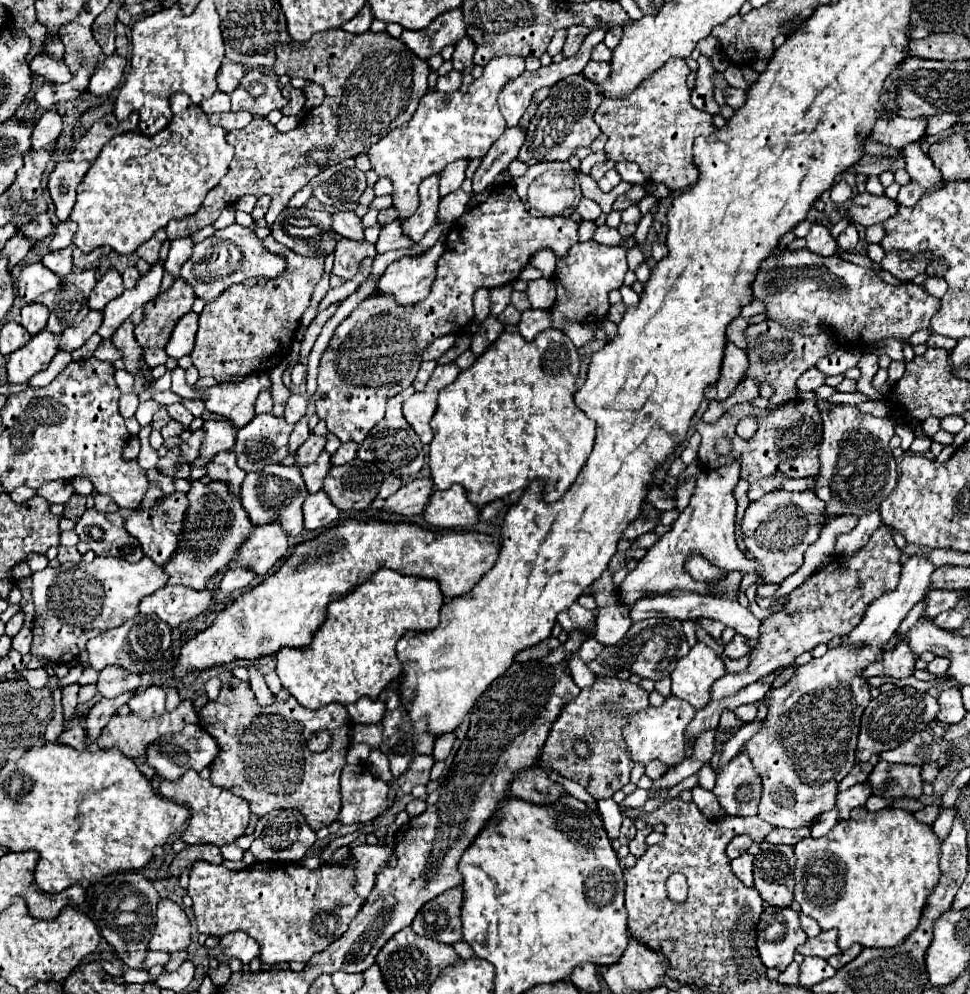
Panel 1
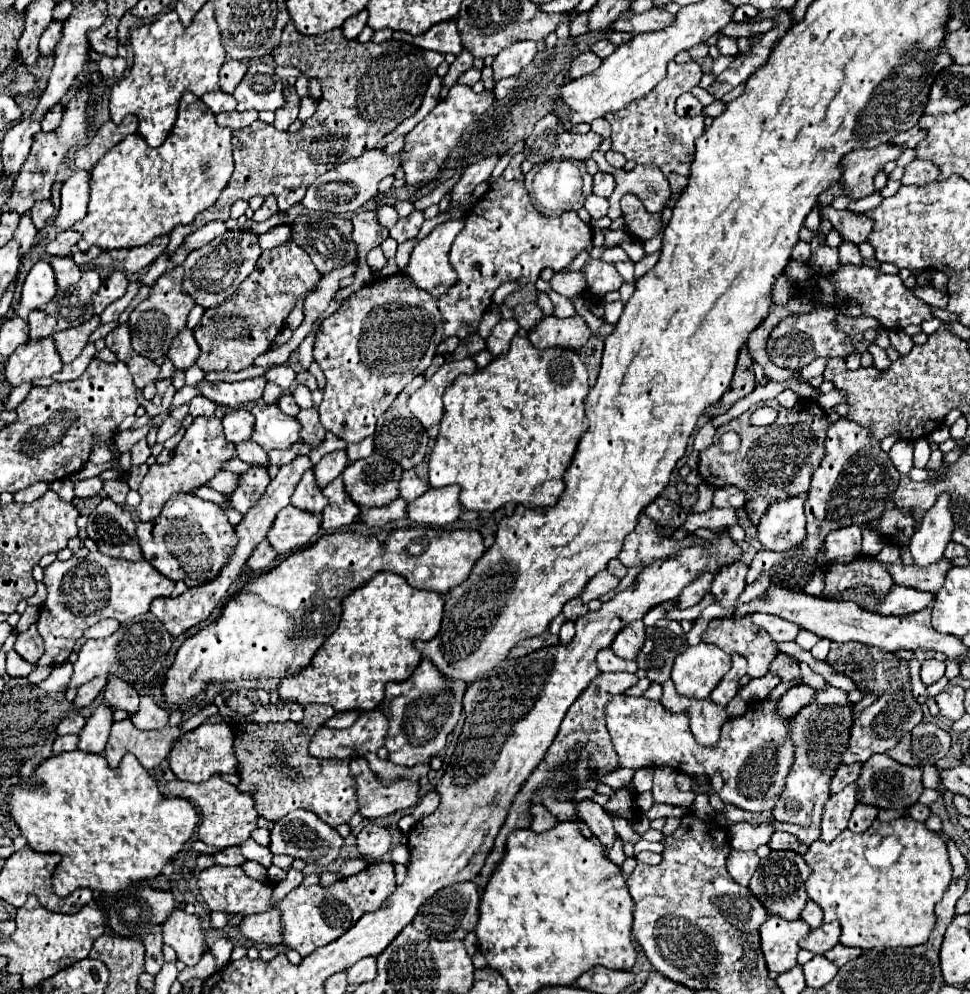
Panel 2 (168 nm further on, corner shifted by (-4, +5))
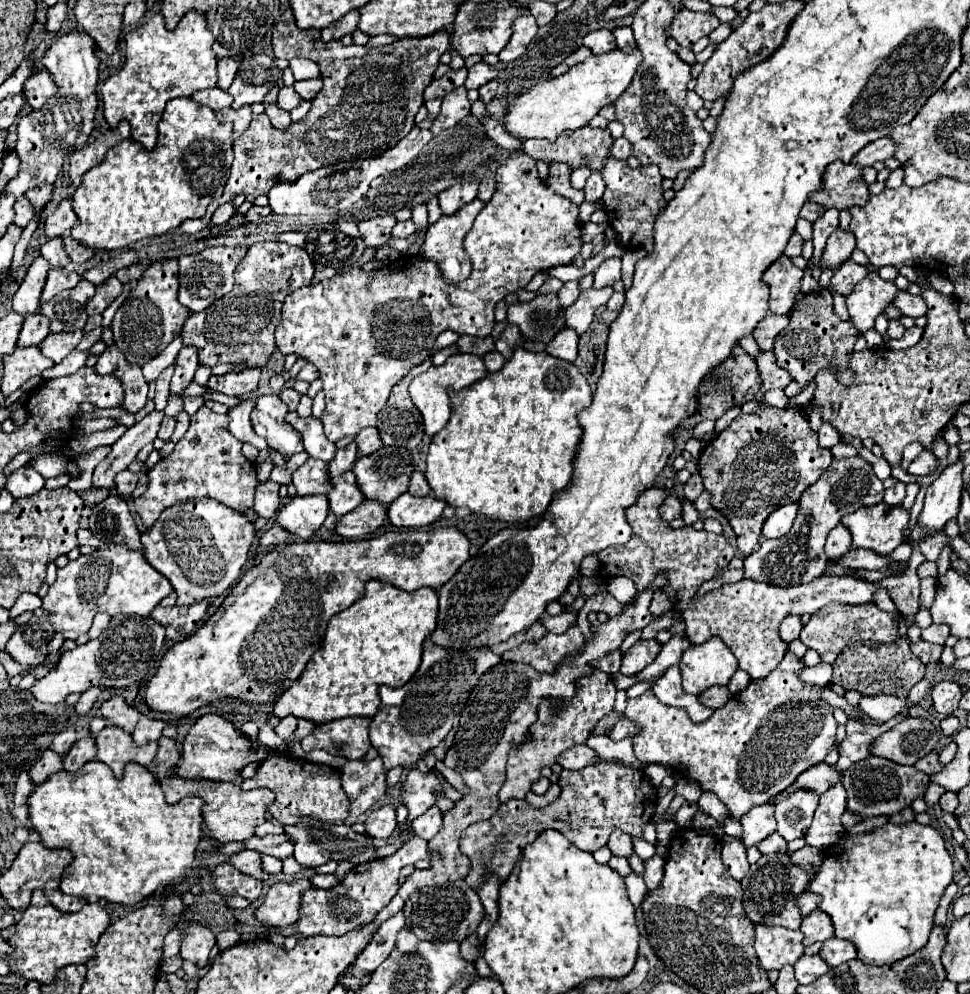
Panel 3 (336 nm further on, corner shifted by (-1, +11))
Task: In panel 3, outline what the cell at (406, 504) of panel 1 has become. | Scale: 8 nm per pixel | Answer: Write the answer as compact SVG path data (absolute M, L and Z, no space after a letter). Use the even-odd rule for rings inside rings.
M364 500L356 510L348 512L336 522L336 532L340 536L346 536L348 540L364 538L384 524L384 520L388 518L386 512L388 510L376 500Z

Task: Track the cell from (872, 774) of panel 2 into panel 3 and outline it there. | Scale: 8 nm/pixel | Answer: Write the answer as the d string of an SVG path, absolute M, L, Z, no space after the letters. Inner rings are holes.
M868 756L866 760L852 764L842 776L842 784L848 792L848 810L852 810L864 818L880 816L880 814L892 816L892 814L904 810L906 806L912 804L914 798L924 796L928 782L930 782L930 776L920 772L918 768L902 766L902 764L896 764L896 762L880 758L880 756Z

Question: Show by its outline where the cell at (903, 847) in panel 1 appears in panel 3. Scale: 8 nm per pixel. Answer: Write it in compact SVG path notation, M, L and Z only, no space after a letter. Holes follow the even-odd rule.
M910 822L910 824L902 824L902 826L894 826L894 824L886 824L886 826L880 826L880 828L874 828L870 832L864 832L866 840L870 840L868 844L854 844L854 834L844 834L834 846L830 846L828 850L824 850L822 854L822 864L820 864L820 872L810 880L808 884L808 890L814 892L814 894L820 894L822 896L822 902L820 902L820 910L824 910L826 914L830 914L832 922L834 922L834 930L836 930L836 938L844 938L844 940L850 940L856 950L858 950L858 958L866 964L890 964L894 960L900 960L904 956L910 956L914 954L916 950L920 950L926 940L928 940L928 934L930 934L930 928L934 924L934 912L938 908L938 900L944 892L944 888L952 882L952 876L954 876L954 868L952 868L952 858L944 846L944 840L942 836L932 828L932 826L924 826L924 824L918 824L918 822Z

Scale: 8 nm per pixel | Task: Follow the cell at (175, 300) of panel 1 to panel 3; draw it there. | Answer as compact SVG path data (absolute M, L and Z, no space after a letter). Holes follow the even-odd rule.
M166 258L148 266L138 280L136 288L128 294L124 304L118 308L110 328L114 332L114 344L124 352L130 364L144 364L146 360L160 354L182 330L190 310L178 304L178 260Z

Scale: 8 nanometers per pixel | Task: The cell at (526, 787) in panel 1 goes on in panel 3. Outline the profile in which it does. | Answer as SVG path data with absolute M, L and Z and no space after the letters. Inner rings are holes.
M614 830L610 834L610 838L608 838L608 848L616 856L630 856L634 852L634 848L632 848L632 836L622 832L622 830Z

